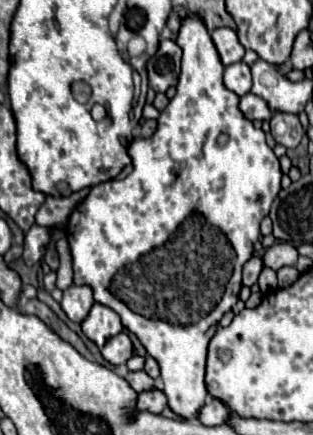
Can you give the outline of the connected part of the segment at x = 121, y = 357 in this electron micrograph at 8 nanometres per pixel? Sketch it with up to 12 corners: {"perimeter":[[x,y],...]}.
{"perimeter":[[125,332],[109,338],[101,354],[111,364],[127,364],[133,344]]}

